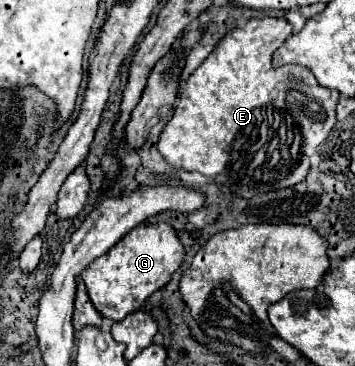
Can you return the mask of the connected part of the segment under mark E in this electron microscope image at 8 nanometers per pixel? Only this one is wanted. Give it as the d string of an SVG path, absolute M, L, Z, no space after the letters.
M253 18L243 28L231 30L221 44L189 76L173 118L163 128L157 150L175 170L201 172L217 184L231 186L241 198L253 198L271 190L291 188L303 182L311 168L311 156L333 130L339 92L323 88L315 76L297 64L273 68L273 52L291 36L293 26L285 18Z

